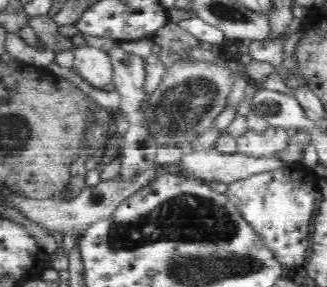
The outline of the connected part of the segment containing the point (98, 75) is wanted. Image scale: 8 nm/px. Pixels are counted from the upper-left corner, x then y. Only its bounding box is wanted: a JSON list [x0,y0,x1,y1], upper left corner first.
[73,46,112,88]

